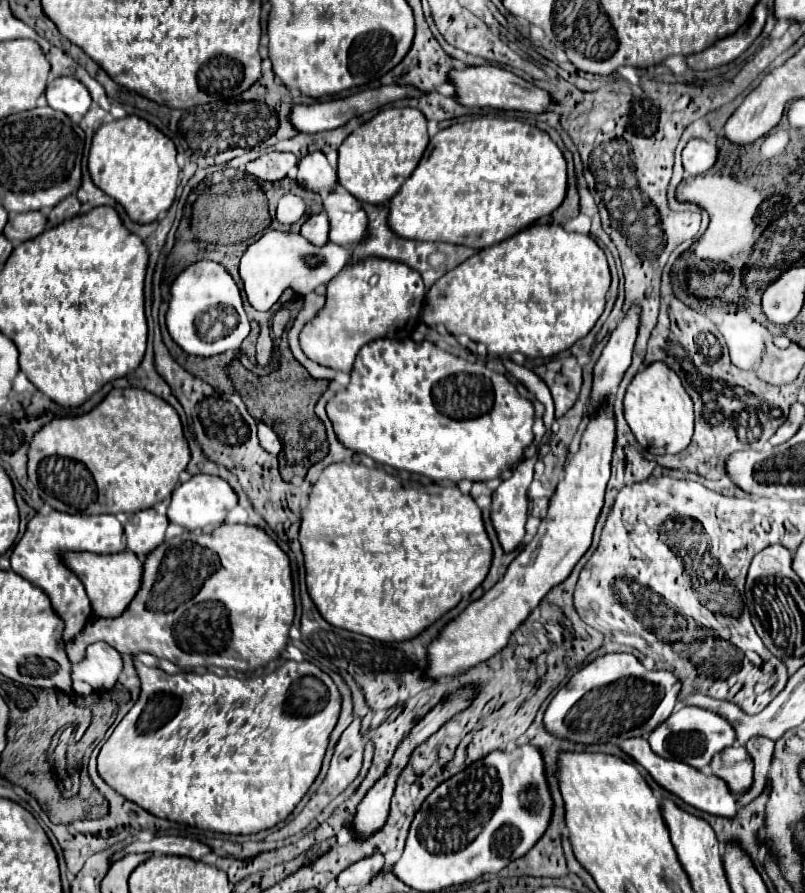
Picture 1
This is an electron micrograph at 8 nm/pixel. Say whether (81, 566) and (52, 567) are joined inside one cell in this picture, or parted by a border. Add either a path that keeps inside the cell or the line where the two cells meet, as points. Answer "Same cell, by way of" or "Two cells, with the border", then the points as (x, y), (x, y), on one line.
Two cells, with the border (94, 616), (91, 600), (85, 591), (84, 585), (73, 571), (61, 563), (61, 553), (84, 551), (98, 554), (115, 554), (126, 550)

